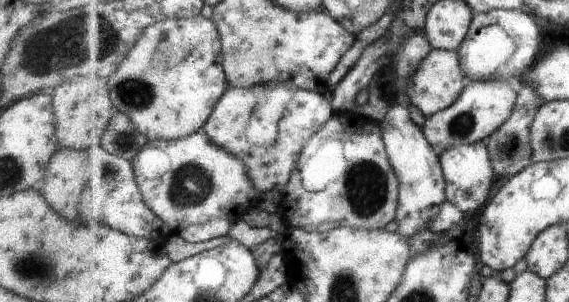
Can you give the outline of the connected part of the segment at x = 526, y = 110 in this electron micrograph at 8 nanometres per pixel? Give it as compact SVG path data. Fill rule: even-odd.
M524 83L524 86L521 86L519 91L519 99L517 100L513 116L510 117L510 120L497 133L494 133L492 137L485 140L488 143L498 177L515 177L534 162L533 144L531 141L533 122L540 109L547 103L547 100L534 85L529 83Z

